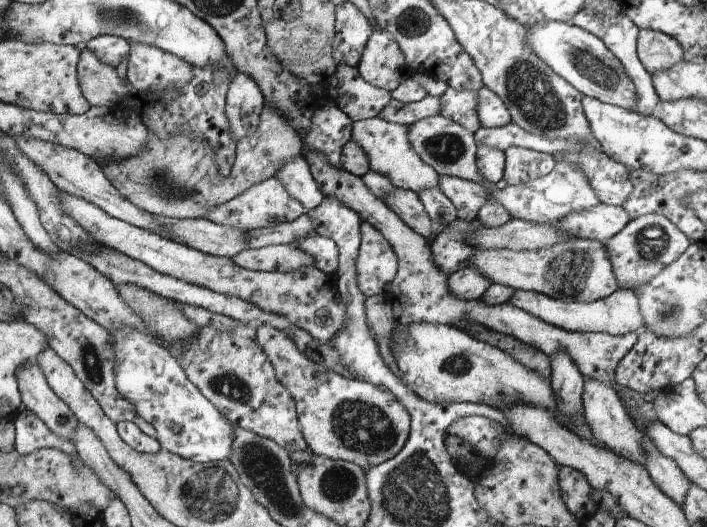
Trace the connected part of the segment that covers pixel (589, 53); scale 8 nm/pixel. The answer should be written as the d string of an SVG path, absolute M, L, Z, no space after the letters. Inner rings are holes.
M542 22L527 28L528 48L548 66L576 87L583 95L601 100L622 110L634 111L636 88L620 59L608 50L603 39L571 22Z

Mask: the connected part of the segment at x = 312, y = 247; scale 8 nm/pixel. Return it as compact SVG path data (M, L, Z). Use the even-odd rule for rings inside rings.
M314 232L292 242L290 246L310 254L314 258L314 265L326 274L336 272L340 255L337 244L331 238L320 236Z

